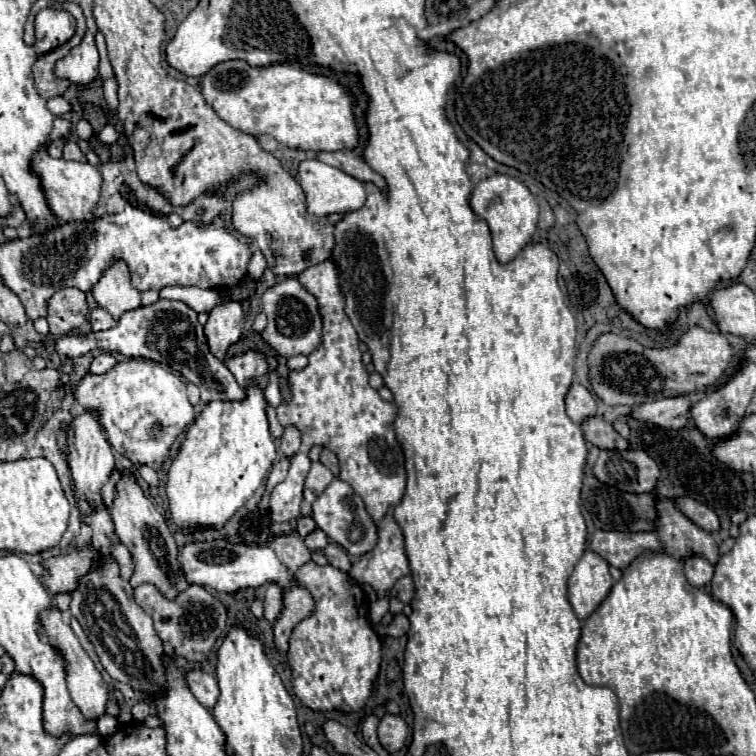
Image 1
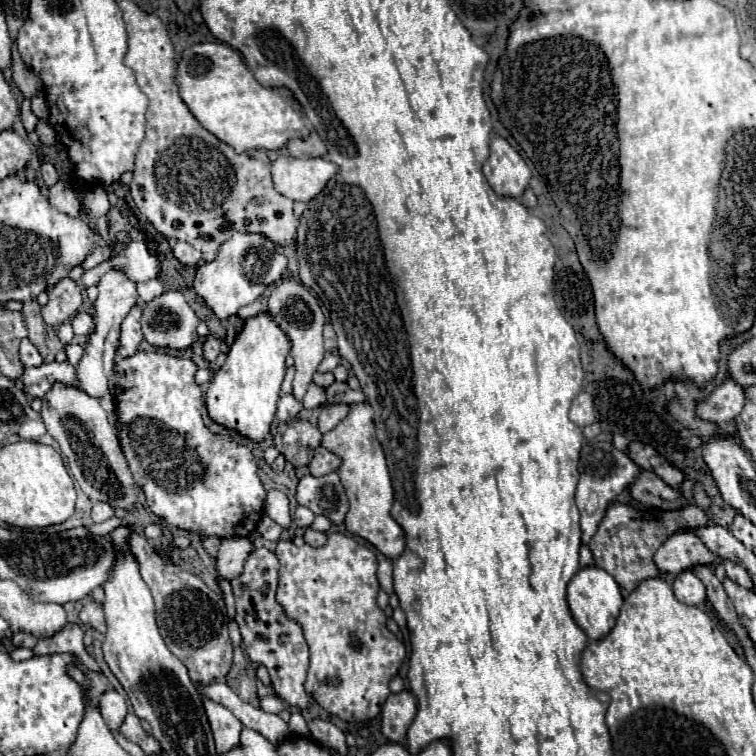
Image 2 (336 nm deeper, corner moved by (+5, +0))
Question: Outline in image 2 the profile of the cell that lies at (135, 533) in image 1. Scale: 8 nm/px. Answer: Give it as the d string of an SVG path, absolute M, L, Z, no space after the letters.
M54 384L52 390L44 396L40 414L48 434L60 444L62 454L68 460L70 472L78 486L82 488L82 492L90 500L102 500L126 512L136 510L138 504L136 482L130 474L126 456L122 454L116 428L114 424L108 422L108 414L100 406L100 402L96 398L90 398L76 386Z

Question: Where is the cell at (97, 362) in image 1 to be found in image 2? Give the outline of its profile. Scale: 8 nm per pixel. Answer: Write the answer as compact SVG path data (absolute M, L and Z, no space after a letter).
M138 302L130 314L124 318L120 326L120 344L118 344L118 356L126 358L138 352L138 344L142 342L140 332L140 316L142 316L142 302Z

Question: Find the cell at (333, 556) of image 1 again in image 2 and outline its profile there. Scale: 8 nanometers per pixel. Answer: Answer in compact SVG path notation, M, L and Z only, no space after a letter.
M308 528L306 534L304 534L304 540L306 540L306 544L310 544L310 546L314 546L314 548L322 548L322 546L326 544L326 534Z

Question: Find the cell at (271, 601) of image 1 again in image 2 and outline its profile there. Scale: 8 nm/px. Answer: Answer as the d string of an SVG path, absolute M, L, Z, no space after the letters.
M270 490L264 502L264 512L284 530L290 526L290 506L288 506L288 498L284 492Z

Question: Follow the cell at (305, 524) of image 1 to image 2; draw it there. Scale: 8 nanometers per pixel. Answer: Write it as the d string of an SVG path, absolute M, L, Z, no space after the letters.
M298 506L294 510L294 522L296 522L298 528L308 528L312 524L312 520L314 520L314 512L312 510L308 510L304 506Z

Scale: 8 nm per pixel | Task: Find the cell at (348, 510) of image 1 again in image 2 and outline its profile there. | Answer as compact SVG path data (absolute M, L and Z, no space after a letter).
M336 472L320 478L310 474L300 478L296 500L298 504L310 508L314 514L324 514L332 524L344 524L348 512L348 498Z

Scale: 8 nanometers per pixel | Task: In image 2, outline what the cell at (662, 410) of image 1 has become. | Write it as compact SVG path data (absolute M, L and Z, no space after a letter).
M732 380L722 382L712 390L708 398L696 400L696 416L714 422L714 424L724 424L734 420L744 406L744 388L738 386Z

